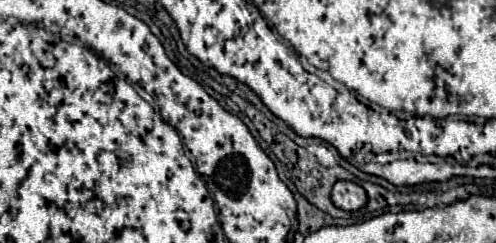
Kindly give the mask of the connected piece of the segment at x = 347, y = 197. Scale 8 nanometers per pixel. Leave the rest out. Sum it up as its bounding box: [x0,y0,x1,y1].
[332,181,368,211]

